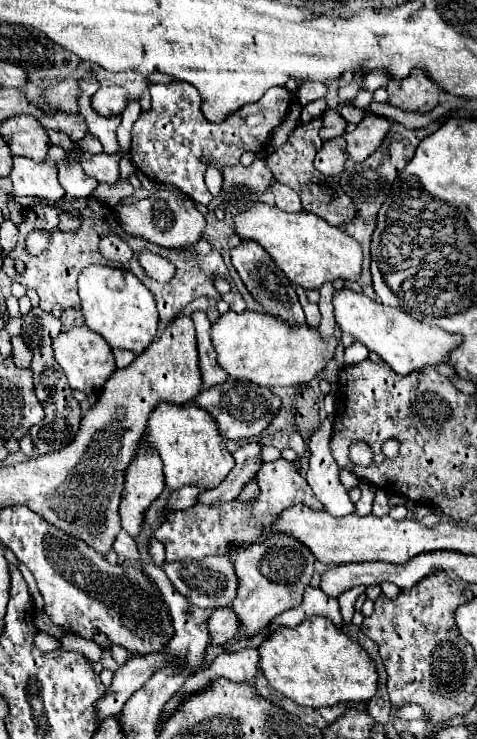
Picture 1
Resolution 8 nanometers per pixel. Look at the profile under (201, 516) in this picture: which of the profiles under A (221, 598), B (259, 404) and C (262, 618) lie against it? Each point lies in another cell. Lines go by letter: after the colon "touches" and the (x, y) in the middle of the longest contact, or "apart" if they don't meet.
A: touches (198, 558)
B: apart
C: touches (244, 548)

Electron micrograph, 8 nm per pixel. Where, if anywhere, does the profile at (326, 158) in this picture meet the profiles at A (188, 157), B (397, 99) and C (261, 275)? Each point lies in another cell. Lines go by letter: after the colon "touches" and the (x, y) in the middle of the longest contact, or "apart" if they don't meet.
A: apart
B: apart
C: apart

